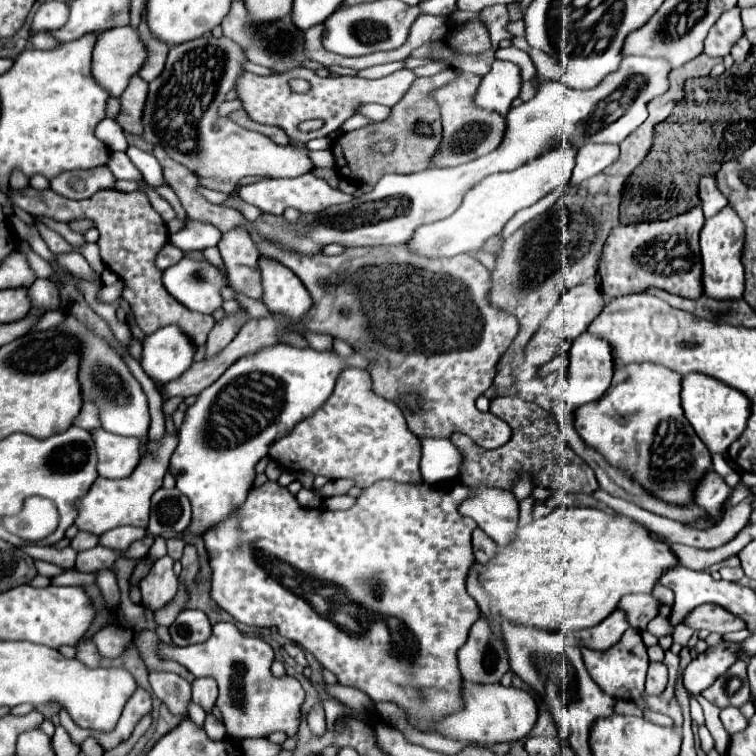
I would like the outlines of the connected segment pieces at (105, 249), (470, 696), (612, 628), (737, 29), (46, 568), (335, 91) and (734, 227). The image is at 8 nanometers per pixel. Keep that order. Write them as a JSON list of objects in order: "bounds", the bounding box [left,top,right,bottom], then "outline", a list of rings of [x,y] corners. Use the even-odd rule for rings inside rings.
[{"bounds":[11,187,215,345],"outline":[[[27,187],[25,191],[11,191],[11,197],[15,205],[19,205],[31,215],[45,215],[55,221],[69,221],[73,217],[91,217],[95,221],[99,229],[97,244],[101,249],[101,259],[107,265],[107,269],[115,271],[125,281],[123,299],[131,305],[135,313],[135,321],[145,331],[145,335],[151,335],[153,331],[173,323],[179,325],[181,331],[189,333],[195,345],[203,345],[207,341],[207,335],[215,325],[215,319],[211,315],[189,311],[175,297],[171,297],[161,283],[161,271],[155,267],[155,255],[163,247],[169,235],[163,219],[151,207],[149,199],[141,191],[123,193],[117,189],[103,189],[89,199],[71,201],[53,193],[51,189],[37,191]]]},{"bounds":[421,683,537,743],"outline":[[[463,683],[465,709],[455,713],[453,717],[445,717],[437,729],[421,729],[421,731],[439,731],[445,737],[461,739],[461,741],[477,741],[477,743],[511,743],[527,737],[537,723],[537,703],[535,699],[515,687],[503,685],[467,685]]]},{"bounds":[569,609,629,651],"outline":[[[615,609],[599,625],[589,627],[589,629],[581,629],[581,631],[573,631],[569,635],[573,637],[573,645],[577,645],[577,647],[605,651],[621,639],[625,629],[629,629],[629,623],[625,621],[625,613],[621,609]]]},{"bounds":[703,7,743,57],"outline":[[[733,7],[725,11],[717,23],[709,29],[709,35],[705,39],[703,53],[709,57],[727,57],[731,53],[731,47],[743,37],[743,21],[741,21],[741,9]]]},{"bounds":[35,561,67,579],"outline":[[[35,561],[35,563],[37,563],[39,575],[45,575],[45,577],[49,577],[49,579],[53,579],[55,575],[61,575],[61,573],[67,571],[67,569],[61,569],[61,567],[53,565],[53,563],[45,563],[45,561]]]},{"bounds":[235,67,415,143],"outline":[[[297,67],[297,69],[285,71],[285,73],[267,75],[267,77],[243,73],[241,79],[237,81],[235,89],[239,93],[239,99],[245,103],[245,109],[253,121],[263,123],[263,125],[277,125],[277,127],[285,129],[285,133],[289,137],[295,137],[295,139],[307,143],[309,139],[325,137],[331,131],[339,129],[343,125],[343,121],[349,119],[355,113],[355,107],[361,103],[381,103],[381,105],[393,107],[407,93],[407,89],[413,81],[415,81],[415,75],[409,69],[401,69],[387,77],[369,81],[369,79],[361,79],[361,77],[325,77],[325,79],[321,79],[311,69]],[[293,77],[303,77],[307,81],[311,81],[311,89],[307,93],[293,93],[289,89],[289,79],[293,79]],[[307,119],[321,119],[325,125],[311,133],[299,131],[299,123],[303,123]]]},{"bounds":[701,205,745,299],"outline":[[[727,205],[715,217],[707,219],[701,229],[701,265],[703,265],[703,293],[711,299],[741,299],[745,291],[743,265],[741,265],[741,249],[743,249],[743,225],[741,219]]]}]

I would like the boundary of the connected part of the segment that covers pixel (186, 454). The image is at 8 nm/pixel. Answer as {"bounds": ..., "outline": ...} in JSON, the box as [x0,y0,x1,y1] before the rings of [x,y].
{"bounds":[169,343,367,535],"outline":[[[277,343],[241,357],[213,385],[203,389],[197,395],[197,401],[185,413],[179,429],[179,445],[169,463],[171,473],[177,479],[177,489],[181,489],[181,493],[189,497],[193,507],[189,531],[203,535],[213,523],[217,525],[221,517],[233,513],[233,509],[237,509],[241,501],[245,501],[247,491],[251,489],[255,479],[255,463],[267,455],[269,445],[275,439],[285,437],[299,421],[311,417],[329,399],[343,369],[367,369],[367,366],[367,361],[356,352],[350,357],[341,357],[333,349],[317,351],[313,347],[299,349],[287,343]]]}

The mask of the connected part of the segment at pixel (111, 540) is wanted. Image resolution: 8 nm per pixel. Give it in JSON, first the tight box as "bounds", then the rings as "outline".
{"bounds":[99,525,145,551],"outline":[[[127,525],[127,527],[111,529],[109,533],[103,533],[99,543],[101,543],[101,545],[105,545],[105,547],[111,547],[111,549],[119,549],[119,551],[123,551],[123,549],[127,549],[133,541],[143,539],[143,537],[145,537],[145,529]]]}

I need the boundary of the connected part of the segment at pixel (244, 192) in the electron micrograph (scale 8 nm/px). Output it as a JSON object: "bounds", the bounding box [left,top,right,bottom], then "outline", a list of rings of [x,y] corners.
{"bounds":[239,173,351,215],"outline":[[[305,173],[293,179],[265,179],[265,181],[257,181],[253,185],[245,185],[239,189],[239,197],[255,207],[259,207],[261,211],[273,213],[273,215],[281,215],[285,211],[285,207],[295,207],[299,211],[317,211],[317,209],[325,209],[325,205],[337,205],[337,203],[345,203],[351,201],[351,195],[341,193],[339,189],[329,187],[323,179],[317,179],[313,173]]]}

